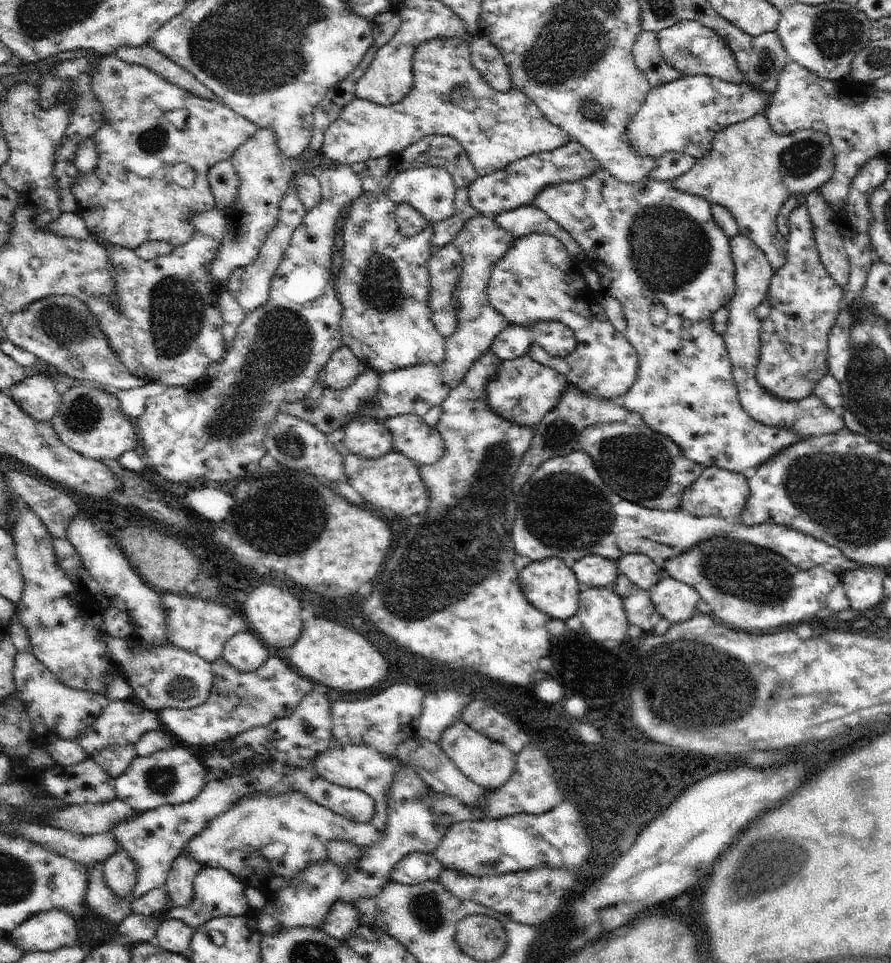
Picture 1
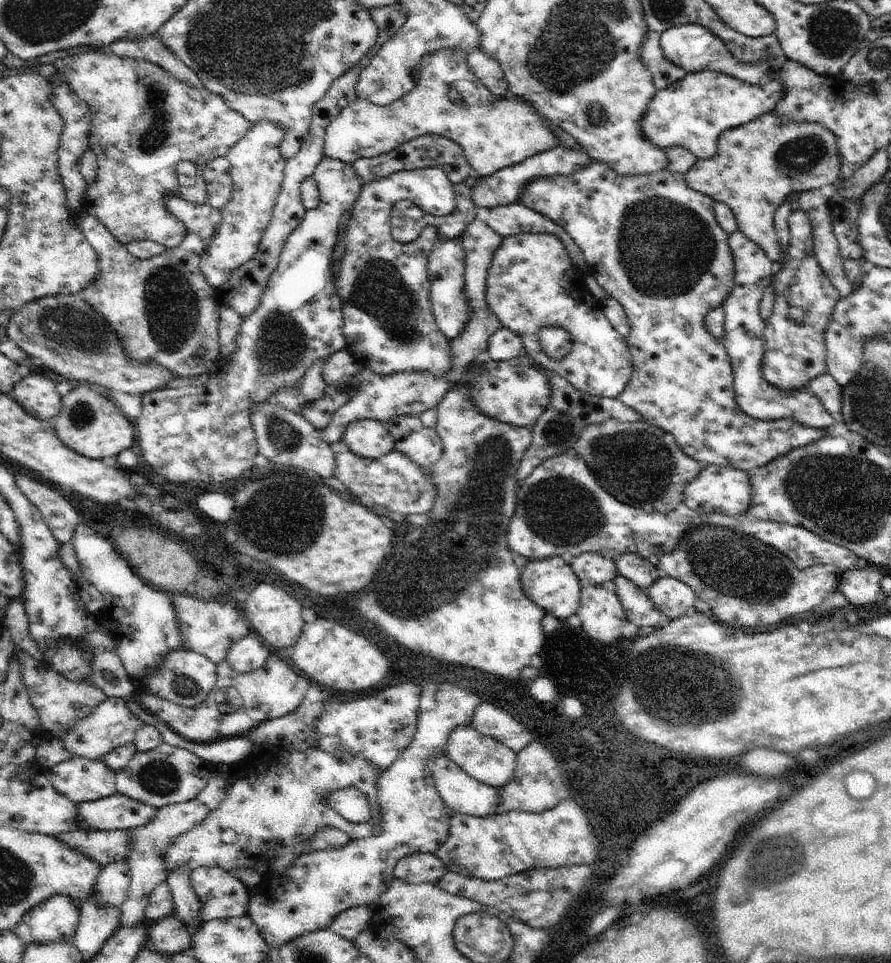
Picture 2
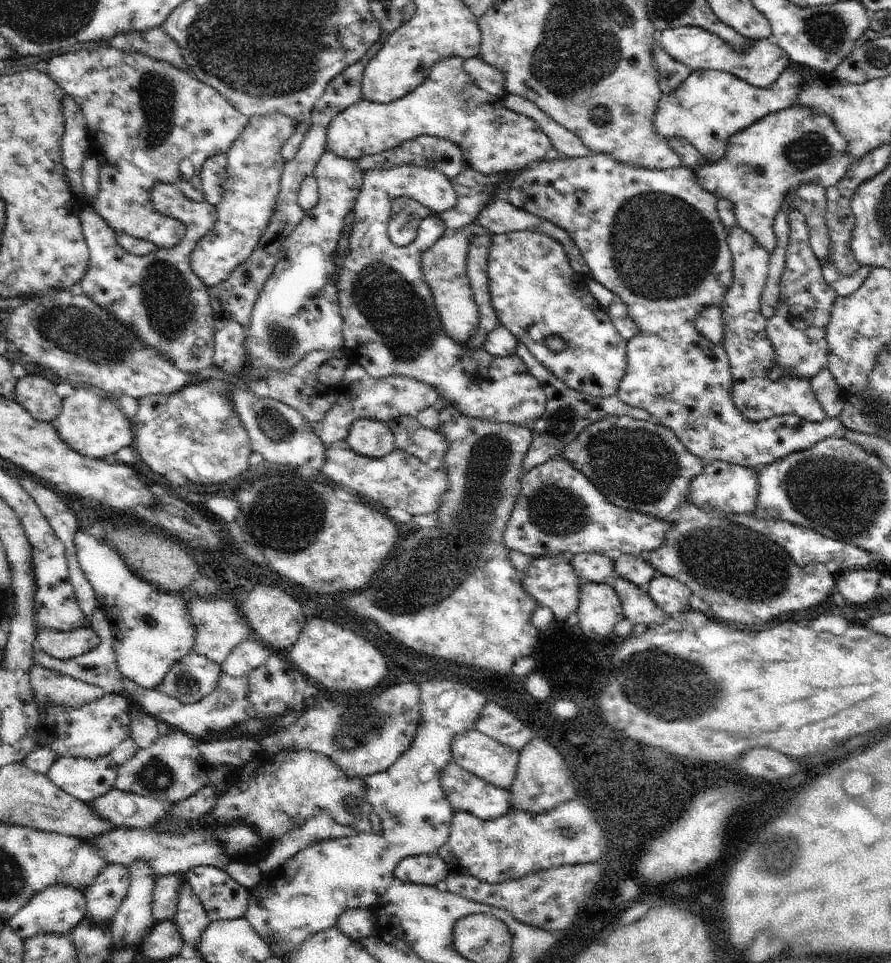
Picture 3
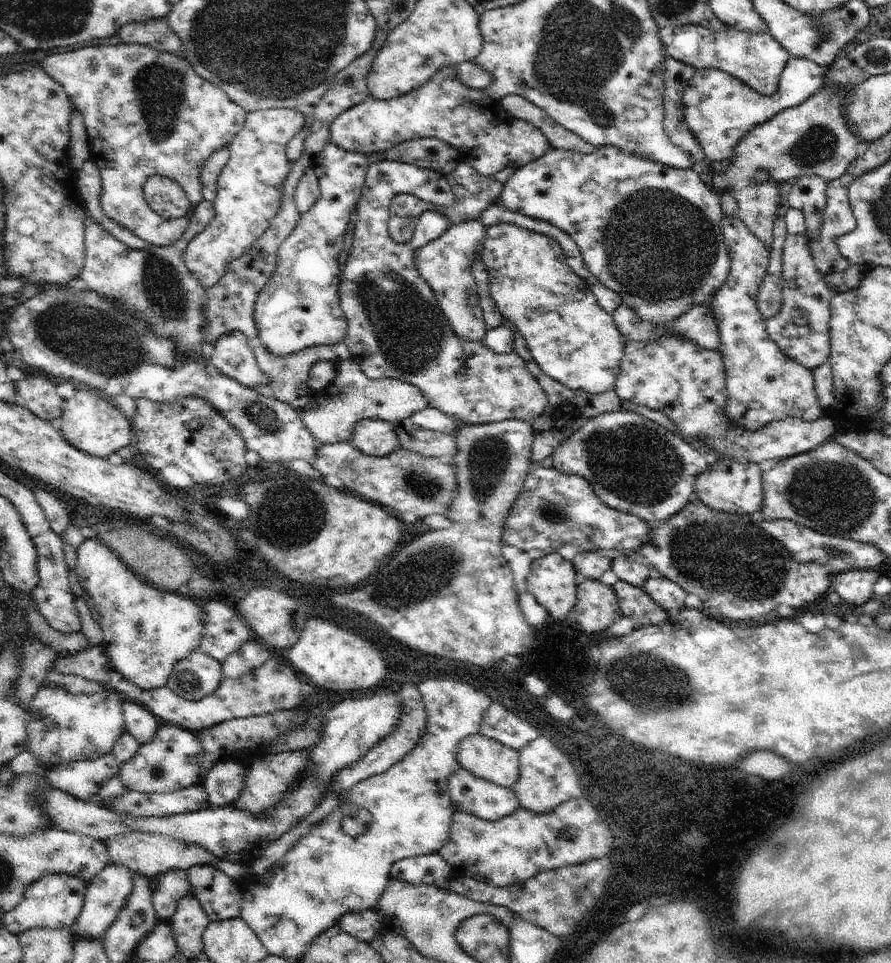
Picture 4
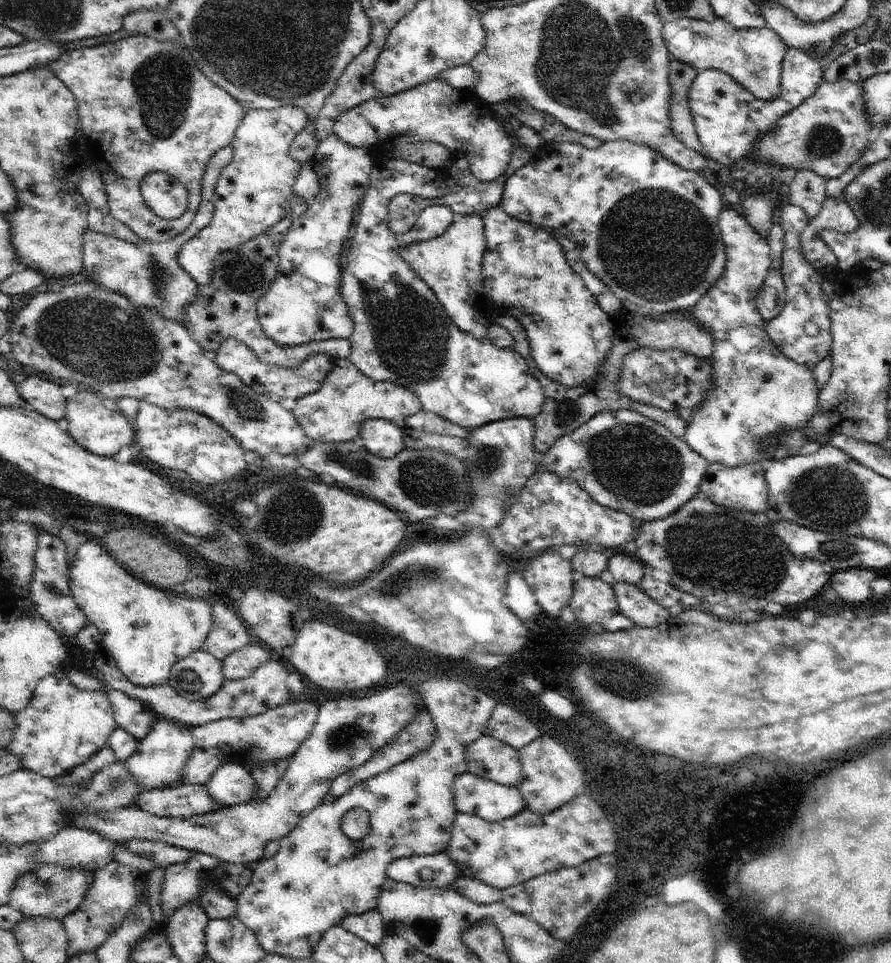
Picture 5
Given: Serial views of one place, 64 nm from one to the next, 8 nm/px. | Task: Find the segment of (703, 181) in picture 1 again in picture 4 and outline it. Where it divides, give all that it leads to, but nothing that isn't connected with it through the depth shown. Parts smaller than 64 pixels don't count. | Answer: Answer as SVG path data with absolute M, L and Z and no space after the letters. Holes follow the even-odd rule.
M825 84L799 106L781 110L771 120L749 130L749 134L745 134L745 138L741 138L735 144L733 158L727 170L719 174L711 172L711 190L719 198L725 192L729 192L735 198L735 216L747 226L747 230L753 236L757 236L765 244L767 250L773 244L775 210L781 206L779 184L793 184L795 180L805 176L819 176L829 184L839 180L845 174L845 170L849 170L849 166L859 158L861 144L849 132L849 126L841 116L841 110L845 110L843 96L849 94L849 90L853 90L853 86ZM761 168L767 170L769 176L765 182L759 182L755 178Z

